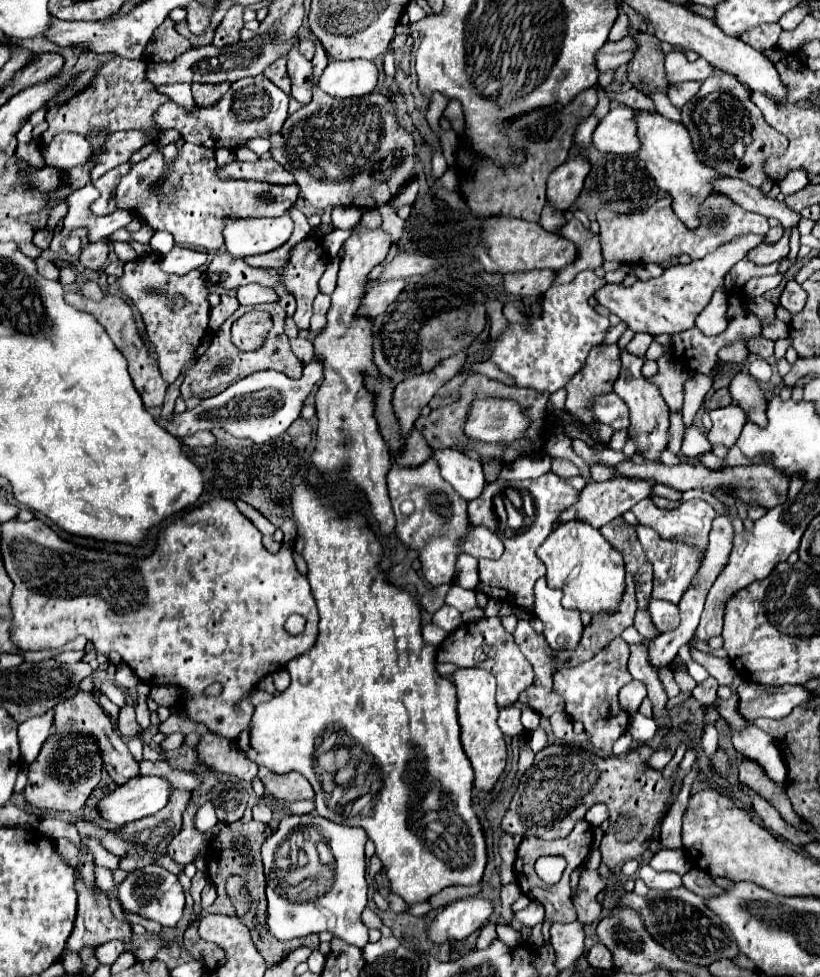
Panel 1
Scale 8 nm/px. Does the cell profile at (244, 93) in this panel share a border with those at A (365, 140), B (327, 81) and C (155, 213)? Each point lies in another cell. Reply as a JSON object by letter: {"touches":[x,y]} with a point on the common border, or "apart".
{"A":{"touches":[280,129]},"B":"apart","C":{"touches":[198,144]}}

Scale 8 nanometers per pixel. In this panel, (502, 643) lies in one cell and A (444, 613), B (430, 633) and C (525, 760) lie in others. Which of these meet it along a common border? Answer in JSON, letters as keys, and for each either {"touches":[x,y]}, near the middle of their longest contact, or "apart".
{"A":{"touches":[455,628]},"B":{"touches":[442,641]},"C":"apart"}

